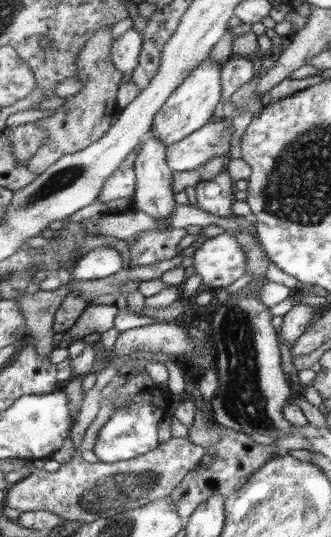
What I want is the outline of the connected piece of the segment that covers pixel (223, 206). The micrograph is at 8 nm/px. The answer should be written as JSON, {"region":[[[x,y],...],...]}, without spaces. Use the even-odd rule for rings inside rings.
{"region":[[[221,172],[213,180],[200,182],[195,186],[196,199],[204,211],[224,217],[239,217],[231,213],[234,203],[233,193],[235,191],[234,179]]]}

